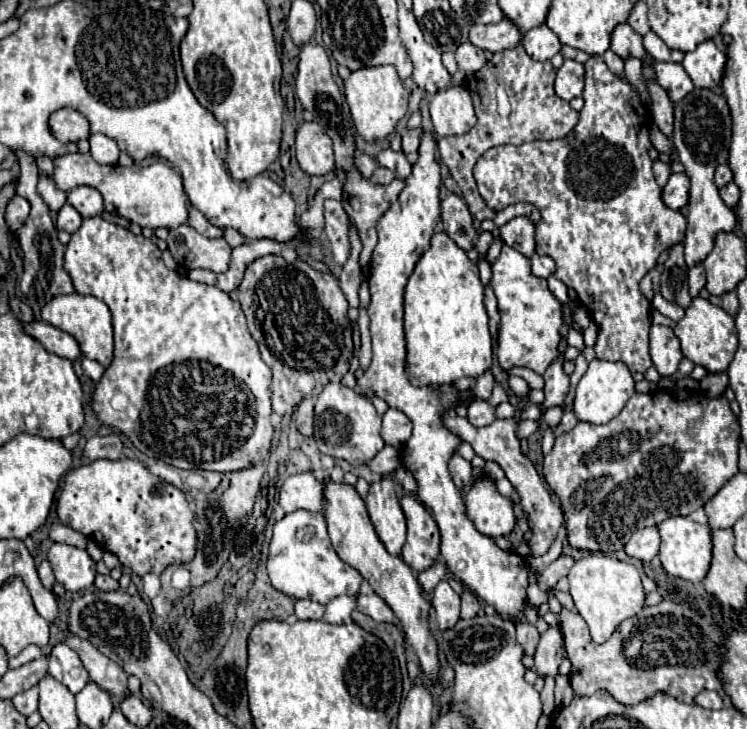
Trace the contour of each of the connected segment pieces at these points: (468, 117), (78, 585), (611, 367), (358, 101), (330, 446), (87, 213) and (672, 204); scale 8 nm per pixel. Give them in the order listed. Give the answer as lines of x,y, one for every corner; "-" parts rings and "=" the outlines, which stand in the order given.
451,86
447,90
437,92
431,98
429,110
437,136
467,134
477,122
471,94
463,86
=
53,544
49,548
49,562
55,572
59,584
69,592
81,592
93,586
93,578
97,576
97,568
87,550
69,546
69,544
=
593,360
589,362
589,370
583,374
583,378
577,384
575,400
573,400
573,412
579,420
591,422
591,424
605,424
611,418
615,418
625,402
635,392
635,382
631,378
631,372
621,362
607,362
607,360
=
371,66
351,72
351,76
345,80
345,98
351,110
353,124
365,140
385,138
395,130
395,124
407,112
407,90
395,66
=
327,384
323,392
315,400
315,434
313,434
319,450
333,458
343,458
349,464
361,466
369,464
375,454
379,454
385,446
381,438
381,416
375,406
355,394
351,388
343,384
=
79,186
79,188
73,188
69,192
69,198
67,202
83,216
83,218
93,218
93,216
99,216
105,206
103,206
103,196
91,188
91,186
=
671,174
663,188
663,202
671,210
681,210
689,204
689,178
685,174

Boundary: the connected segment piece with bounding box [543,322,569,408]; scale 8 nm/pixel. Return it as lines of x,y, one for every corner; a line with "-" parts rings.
564,322
561,328
561,342
559,343
559,356
557,360
545,370
545,402
543,408
553,408
553,406
563,406
565,396
569,392
569,376
563,372
563,352
566,350
568,326

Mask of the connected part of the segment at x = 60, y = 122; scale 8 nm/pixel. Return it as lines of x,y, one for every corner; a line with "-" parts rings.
61,108
55,110
49,118
49,128
61,142
79,142
81,138
89,138
89,122
87,118
73,110
73,108

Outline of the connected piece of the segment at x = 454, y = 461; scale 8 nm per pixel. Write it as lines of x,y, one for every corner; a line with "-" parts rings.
453,454
453,458
449,460
449,472
451,472
455,486
465,488
469,484
469,478
471,478
471,462
461,458
459,454

